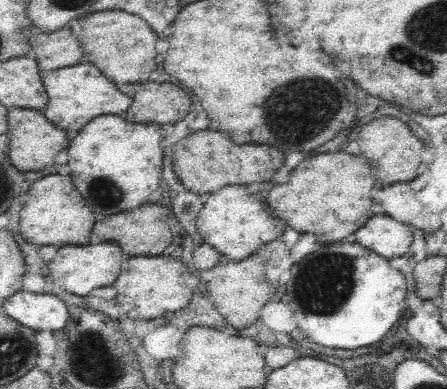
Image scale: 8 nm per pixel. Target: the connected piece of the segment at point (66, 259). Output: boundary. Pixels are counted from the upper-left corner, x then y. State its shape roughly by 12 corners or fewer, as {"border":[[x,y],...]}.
{"border":[[113,242],[62,246],[47,264],[56,286],[86,297],[113,286]]}

